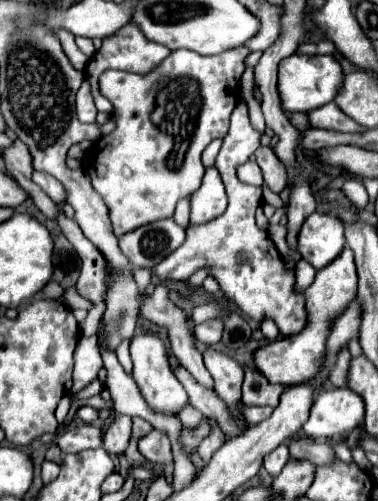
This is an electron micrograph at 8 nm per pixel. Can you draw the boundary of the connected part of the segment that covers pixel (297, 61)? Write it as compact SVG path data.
M298 56L284 58L278 66L278 94L284 112L308 112L334 100L342 86L342 66L334 56Z

